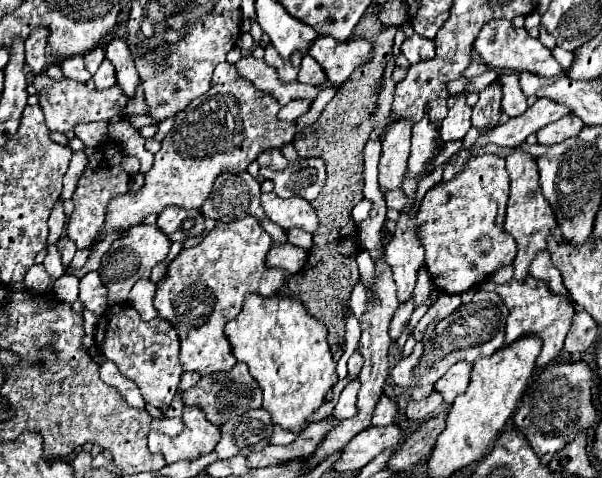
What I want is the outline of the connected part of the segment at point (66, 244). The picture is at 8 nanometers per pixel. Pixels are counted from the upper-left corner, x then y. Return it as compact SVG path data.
M63 236L63 238L57 242L57 248L59 248L61 256L63 256L63 264L65 264L65 266L69 266L69 262L73 260L73 256L75 256L75 252L77 252L75 242L73 242L71 238Z

